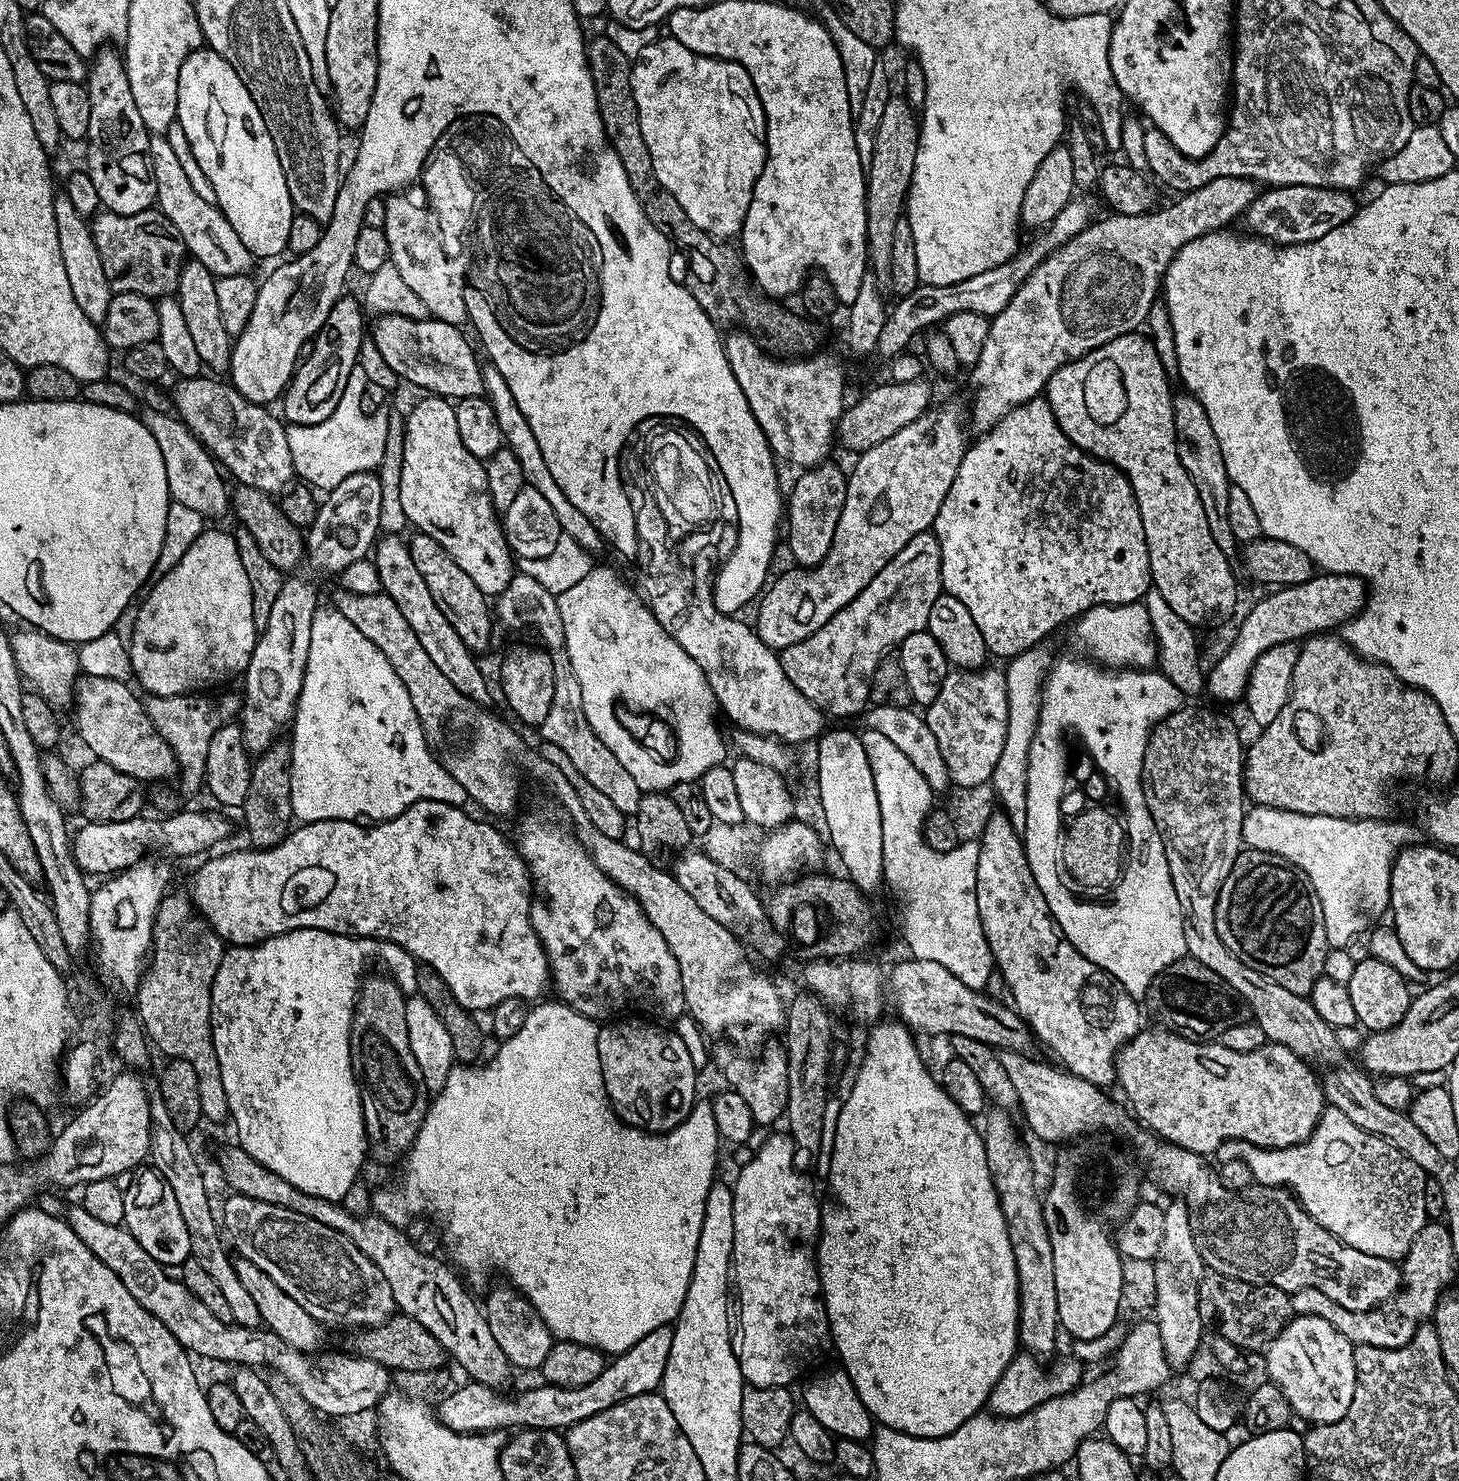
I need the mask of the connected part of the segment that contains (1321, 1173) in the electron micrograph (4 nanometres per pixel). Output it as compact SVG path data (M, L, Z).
M1331 1106L1325 1107L1324 1112L1320 1116L1320 1120L1316 1124L1316 1129L1310 1134L1310 1138L1302 1141L1301 1144L1295 1144L1289 1148L1259 1148L1253 1144L1241 1143L1239 1148L1239 1159L1246 1162L1252 1179L1257 1185L1270 1188L1285 1187L1289 1189L1292 1195L1300 1201L1301 1206L1308 1211L1326 1231L1334 1234L1346 1246L1354 1246L1354 1250L1362 1250L1362 1254L1374 1254L1374 1258L1386 1258L1387 1260L1397 1262L1403 1261L1404 1256L1410 1250L1410 1242L1414 1242L1414 1238L1423 1230L1425 1224L1429 1223L1429 1218L1426 1214L1426 1198L1424 1197L1426 1182L1429 1177L1425 1176L1422 1166L1418 1166L1418 1162L1406 1158L1406 1154L1402 1154L1402 1150L1390 1146L1390 1142L1386 1142L1382 1138L1378 1138L1374 1134L1370 1134L1366 1130L1354 1126L1354 1122L1350 1122L1350 1118L1346 1118L1346 1114L1342 1114L1342 1110L1338 1110L1337 1108Z

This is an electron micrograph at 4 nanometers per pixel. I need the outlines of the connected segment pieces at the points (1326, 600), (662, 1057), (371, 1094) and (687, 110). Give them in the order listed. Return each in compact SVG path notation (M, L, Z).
M1313 574L1301 584L1277 587L1264 596L1244 616L1232 645L1216 660L1216 665L1206 672L1206 692L1216 700L1236 700L1248 690L1248 675L1254 670L1258 658L1266 650L1282 644L1303 641L1313 634L1328 634L1332 628L1343 626L1360 615L1368 600L1369 589L1359 576L1346 574Z
M616 1018L598 1031L598 1058L612 1109L627 1124L645 1132L677 1128L698 1100L698 1069L690 1058L690 1050L686 1050L679 1031L667 1032L664 1028L667 1027L644 1018Z
M391 975L370 976L361 983L352 1011L352 1029L348 1035L352 1072L363 1092L360 1105L364 1107L364 1132L368 1135L371 1159L376 1159L380 1164L392 1164L396 1159L397 1163L411 1148L424 1115L428 1113L430 1094L424 1088L422 1070L418 1070L418 1062L410 1050L410 1034L406 1034L406 992L391 980Z
M658 38L635 57L632 89L634 102L638 102L642 138L646 138L650 162L654 162L654 174L658 182L670 190L674 198L678 198L678 206L686 210L690 222L694 222L698 230L706 230L706 234L721 242L739 237L746 210L750 210L754 186L768 157L768 128L764 124L764 108L760 105L750 74L733 60L703 56L694 50L686 50L682 42Z

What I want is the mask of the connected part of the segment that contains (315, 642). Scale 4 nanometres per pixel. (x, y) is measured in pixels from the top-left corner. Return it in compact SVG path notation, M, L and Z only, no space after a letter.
M321 607L314 614L314 622L310 626L310 654L304 671L304 685L300 691L300 697L296 700L296 711L290 721L290 743L292 745L292 769L290 770L290 802L292 803L292 814L297 821L313 824L319 820L355 820L363 818L368 822L379 822L381 820L392 820L398 814L402 814L414 802L419 800L433 800L434 802L446 802L457 806L463 805L468 800L466 790L454 778L450 778L448 771L436 761L436 756L429 748L424 731L420 725L418 714L414 710L414 702L410 702L410 694L406 694L406 686L402 686L402 678L394 674L390 662L386 662L386 654L350 622L335 607Z

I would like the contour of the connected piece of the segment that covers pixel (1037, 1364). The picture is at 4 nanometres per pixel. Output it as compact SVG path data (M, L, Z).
M1028 1352L1017 1354L1010 1362L1010 1366L1006 1366L1002 1378L998 1378L994 1390L988 1398L987 1407L991 1414L995 1417L1024 1415L1033 1411L1039 1404L1046 1402L1048 1399L1064 1396L1080 1387L1086 1376L1084 1374L1085 1365L1071 1354L1059 1356L1057 1355L1055 1359L1048 1362L1053 1362L1053 1364L1048 1364L1041 1362Z

